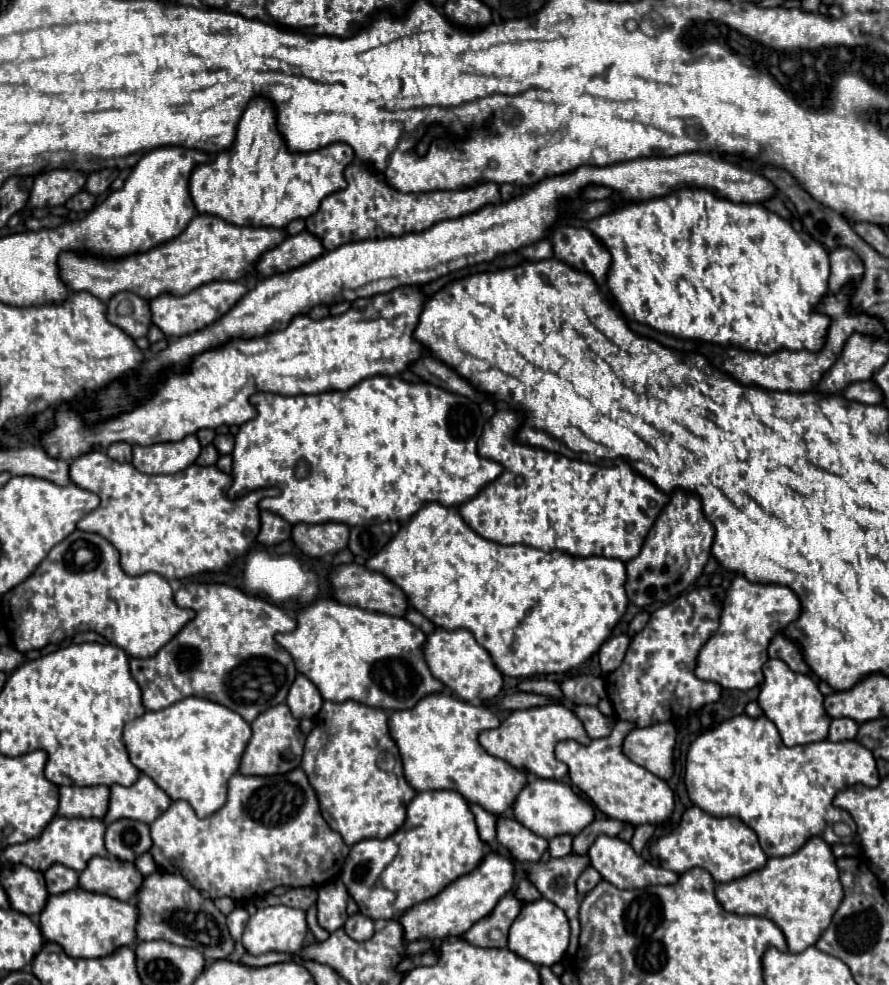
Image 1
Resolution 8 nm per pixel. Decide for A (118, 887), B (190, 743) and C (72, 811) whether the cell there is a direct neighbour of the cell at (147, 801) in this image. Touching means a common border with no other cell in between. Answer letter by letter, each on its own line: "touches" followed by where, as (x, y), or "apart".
A: apart
B: touches (157, 785)
C: touches (108, 802)

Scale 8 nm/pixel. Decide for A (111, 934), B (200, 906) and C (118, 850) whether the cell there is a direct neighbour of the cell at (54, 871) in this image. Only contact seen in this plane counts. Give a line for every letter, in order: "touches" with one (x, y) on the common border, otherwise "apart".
A: touches (64, 891)
B: apart
C: apart

